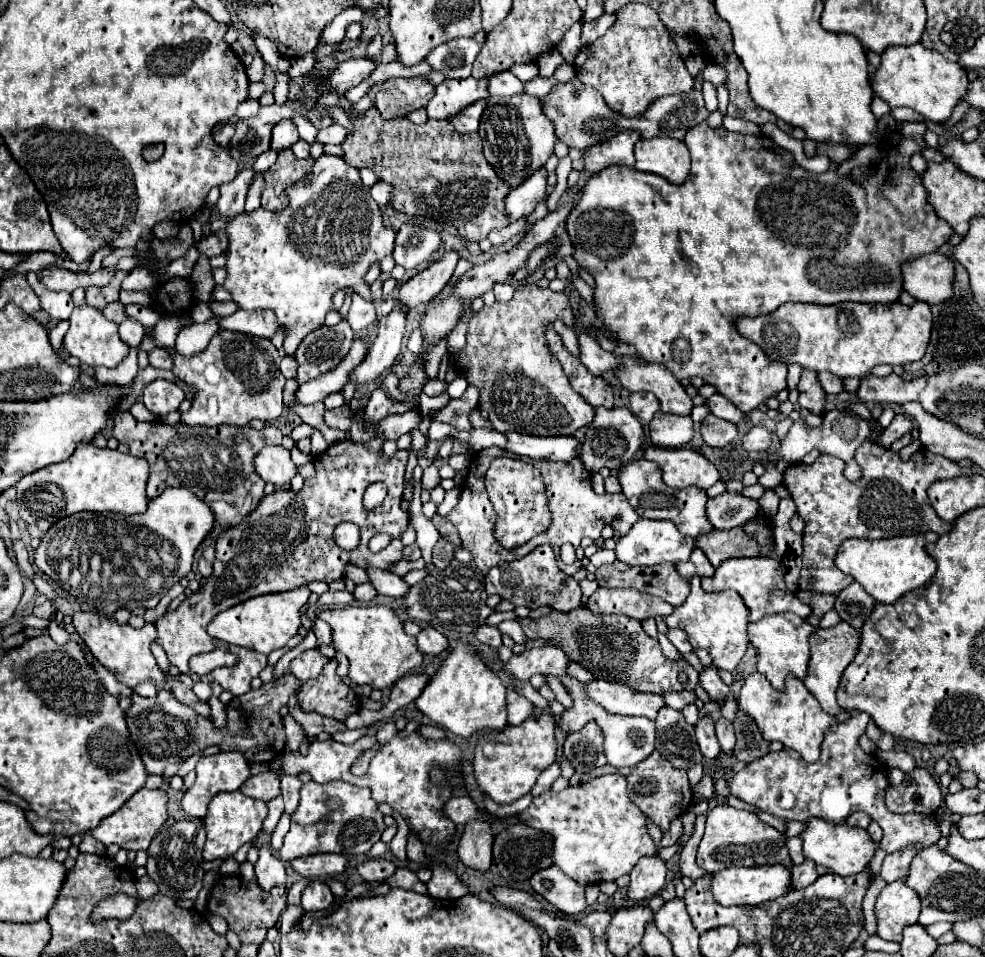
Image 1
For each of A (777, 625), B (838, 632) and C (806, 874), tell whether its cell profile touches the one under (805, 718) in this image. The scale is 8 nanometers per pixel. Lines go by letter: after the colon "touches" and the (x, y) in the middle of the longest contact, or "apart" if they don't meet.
A: touches (784, 681)
B: touches (817, 700)
C: apart

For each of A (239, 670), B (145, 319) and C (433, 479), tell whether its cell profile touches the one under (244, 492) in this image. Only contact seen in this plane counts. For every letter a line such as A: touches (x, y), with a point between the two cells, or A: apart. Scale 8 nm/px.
A: touches (249, 514)
B: apart
C: apart

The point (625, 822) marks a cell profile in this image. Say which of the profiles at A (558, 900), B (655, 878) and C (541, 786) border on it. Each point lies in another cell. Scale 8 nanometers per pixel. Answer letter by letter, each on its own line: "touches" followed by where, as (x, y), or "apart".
A: touches (568, 875)
B: touches (639, 860)
C: touches (542, 793)

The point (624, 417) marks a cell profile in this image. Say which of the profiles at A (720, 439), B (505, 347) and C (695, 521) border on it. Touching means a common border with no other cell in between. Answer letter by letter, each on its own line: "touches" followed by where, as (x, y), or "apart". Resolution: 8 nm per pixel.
A: apart
B: touches (593, 418)
C: touches (627, 462)

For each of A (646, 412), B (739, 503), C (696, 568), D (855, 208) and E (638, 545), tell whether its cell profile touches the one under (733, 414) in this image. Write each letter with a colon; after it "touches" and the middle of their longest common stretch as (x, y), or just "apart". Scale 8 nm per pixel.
A: apart
B: apart
C: apart
D: touches (732, 403)
E: apart

